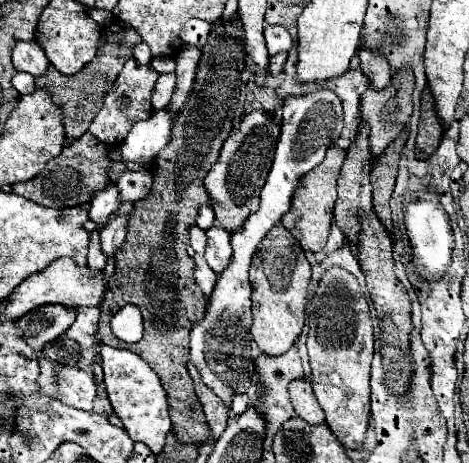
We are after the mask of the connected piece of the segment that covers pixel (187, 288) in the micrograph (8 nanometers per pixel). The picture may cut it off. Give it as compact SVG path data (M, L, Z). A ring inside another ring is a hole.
M235 16L229 22L213 26L211 36L209 36L207 44L203 46L197 80L193 84L193 90L191 90L183 110L179 112L179 124L175 124L171 144L159 154L159 160L155 160L155 164L151 164L151 176L153 176L151 194L133 204L131 216L127 220L127 240L125 240L123 248L115 256L115 274L113 274L113 278L109 282L109 288L107 288L107 292L103 296L103 302L101 302L101 320L99 320L101 340L105 344L115 346L115 348L133 350L135 354L139 354L153 368L153 372L159 376L159 380L161 380L161 384L163 384L163 388L167 392L173 430L177 434L177 440L183 442L183 444L203 442L209 436L209 426L205 422L205 414L201 410L201 404L199 404L197 394L193 390L191 374L187 370L187 364L189 364L187 336L189 336L191 324L195 320L201 320L203 312L207 308L207 298L205 298L203 290L197 286L195 276L193 276L195 260L187 254L187 244L189 244L187 230L189 230L189 226L195 224L199 206L209 202L209 194L205 190L203 180L205 180L207 172L211 170L211 166L217 162L221 146L223 146L225 138L229 136L229 132L233 130L233 110L237 108L239 84L241 84L239 78L241 78L243 68L245 68L245 40L243 40L241 22ZM125 304L135 304L143 314L145 336L137 344L127 344L127 342L119 340L111 332L109 312L115 314Z

